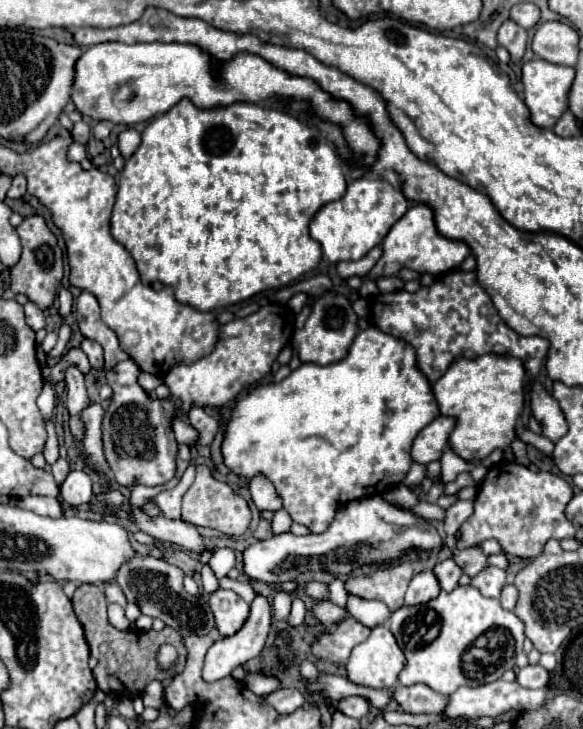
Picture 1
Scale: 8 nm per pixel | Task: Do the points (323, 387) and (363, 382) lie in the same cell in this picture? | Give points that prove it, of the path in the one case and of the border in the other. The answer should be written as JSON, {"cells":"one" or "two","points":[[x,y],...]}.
{"cells":"one","points":[[343,381]]}

